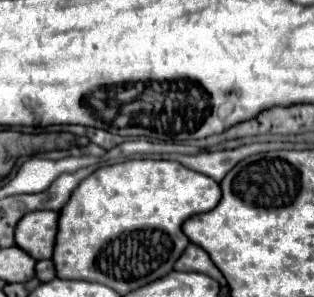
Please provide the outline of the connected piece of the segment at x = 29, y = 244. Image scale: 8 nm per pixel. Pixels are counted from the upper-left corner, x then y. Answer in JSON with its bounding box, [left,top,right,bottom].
[16,212,58,260]

